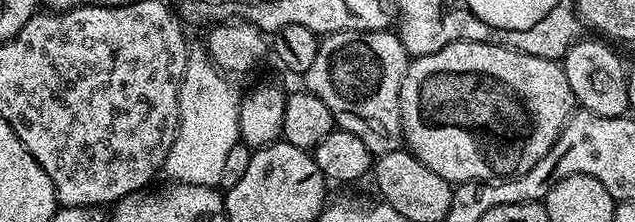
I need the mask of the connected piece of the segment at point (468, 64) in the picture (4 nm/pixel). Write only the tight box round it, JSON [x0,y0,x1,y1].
[400,41,576,183]

